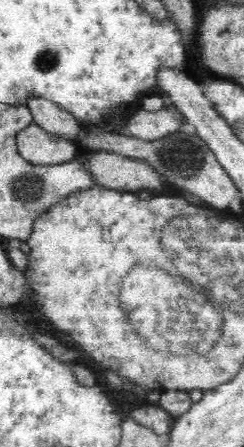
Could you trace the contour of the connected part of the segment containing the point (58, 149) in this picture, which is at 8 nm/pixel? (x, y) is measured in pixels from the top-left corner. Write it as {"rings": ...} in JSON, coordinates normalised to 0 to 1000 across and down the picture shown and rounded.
{"rings":[[[148,277],[86,291],[66,311],[78,342],[139,369],[250,369],[311,353],[311,320],[221,304]]]}

